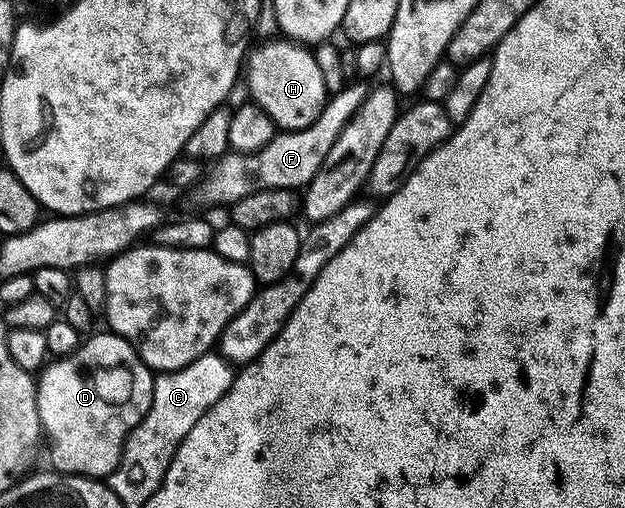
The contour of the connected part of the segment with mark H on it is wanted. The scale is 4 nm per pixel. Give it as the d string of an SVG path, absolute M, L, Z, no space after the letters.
M287 38L272 40L261 48L253 47L246 56L246 80L248 76L248 92L251 99L275 122L277 129L293 132L299 128L310 126L322 114L328 103L330 93L326 90L326 82L322 82L322 73L318 70L315 51L311 47L297 44Z

